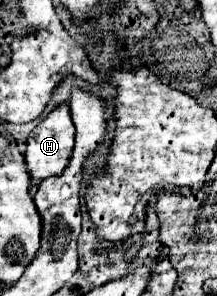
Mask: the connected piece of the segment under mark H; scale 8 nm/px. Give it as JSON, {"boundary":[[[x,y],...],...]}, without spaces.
{"boundary":[[[61,105],[53,113],[49,113],[49,117],[45,121],[41,121],[37,125],[37,129],[33,129],[33,133],[29,135],[25,163],[27,163],[27,171],[31,175],[31,187],[37,187],[43,179],[47,179],[51,175],[61,175],[71,159],[73,145],[75,145],[75,125],[71,121],[69,105]]]}

